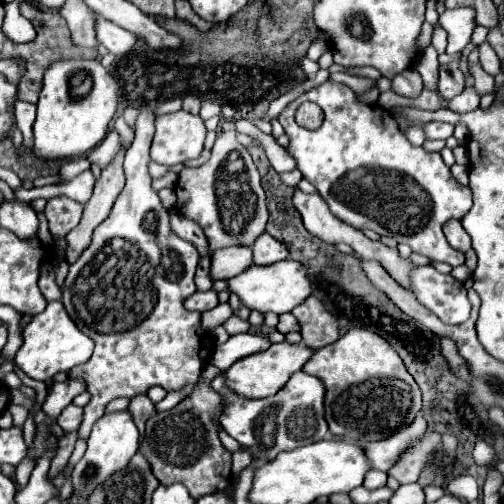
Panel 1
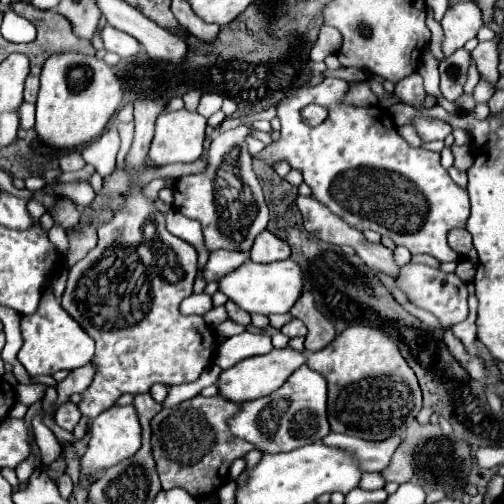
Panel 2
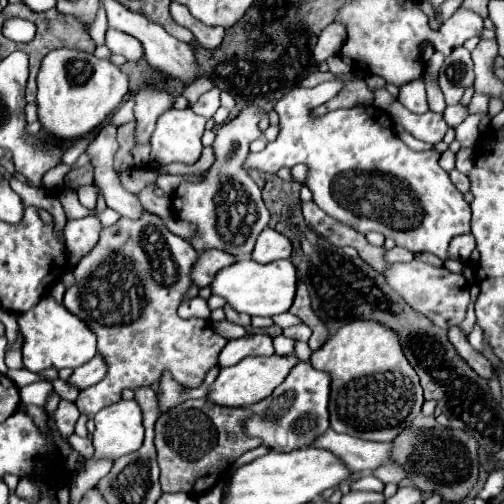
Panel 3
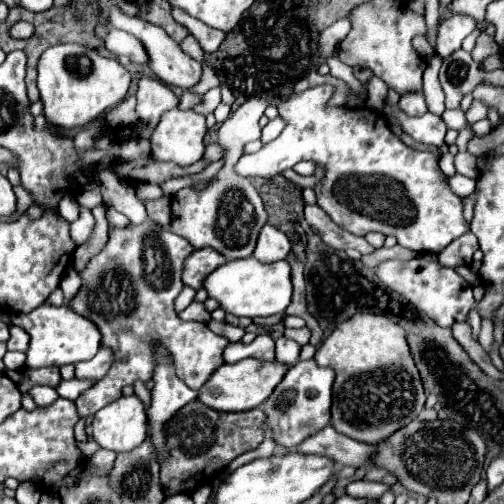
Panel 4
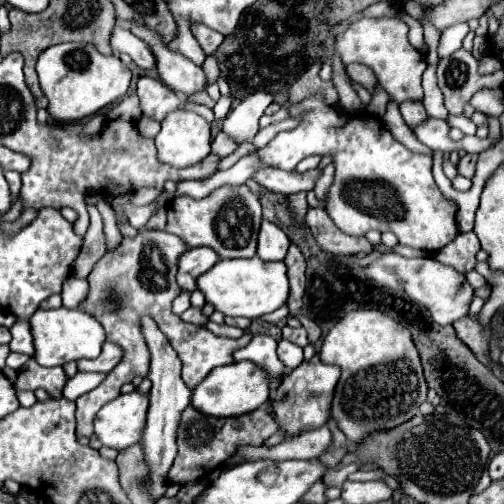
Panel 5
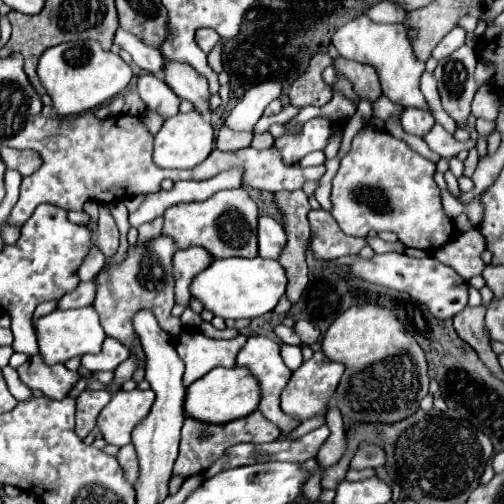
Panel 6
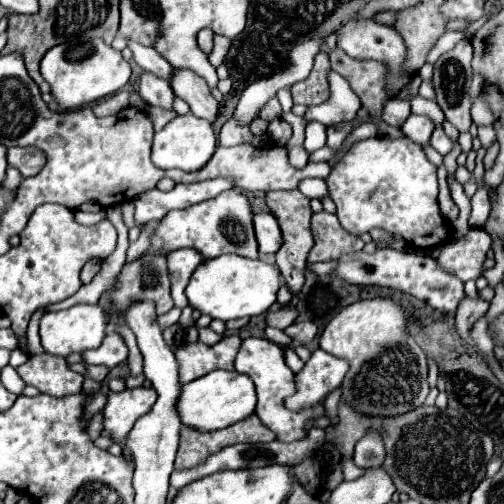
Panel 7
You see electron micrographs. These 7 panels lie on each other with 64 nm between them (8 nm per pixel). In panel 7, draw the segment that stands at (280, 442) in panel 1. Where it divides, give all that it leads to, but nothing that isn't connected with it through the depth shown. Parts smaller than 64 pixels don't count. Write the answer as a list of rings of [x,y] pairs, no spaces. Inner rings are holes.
[[[322,348],[314,350],[310,360],[304,364],[302,372],[296,374],[296,394],[286,398],[286,408],[300,410],[304,406],[312,406],[324,396],[338,388],[348,372],[348,362],[342,358],[336,358]]]

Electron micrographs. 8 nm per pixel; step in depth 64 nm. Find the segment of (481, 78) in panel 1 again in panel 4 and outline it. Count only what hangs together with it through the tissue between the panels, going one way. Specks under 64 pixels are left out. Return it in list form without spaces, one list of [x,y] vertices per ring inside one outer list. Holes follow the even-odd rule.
[[[474,100],[472,106],[470,106],[470,110],[466,112],[466,118],[468,118],[470,124],[474,124],[474,122],[478,122],[478,120],[484,120],[484,118],[486,118],[486,112],[488,112],[488,108],[486,108],[482,102]]]

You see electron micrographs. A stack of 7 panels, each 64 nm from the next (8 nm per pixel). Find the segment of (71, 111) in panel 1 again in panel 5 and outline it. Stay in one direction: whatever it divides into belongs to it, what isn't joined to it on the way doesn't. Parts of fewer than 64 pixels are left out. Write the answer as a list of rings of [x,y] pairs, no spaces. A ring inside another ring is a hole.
[[[68,42],[46,48],[38,58],[36,72],[40,78],[40,88],[48,98],[50,116],[64,124],[92,116],[104,106],[122,100],[132,78],[132,72],[118,56],[104,56],[94,44],[86,42]]]

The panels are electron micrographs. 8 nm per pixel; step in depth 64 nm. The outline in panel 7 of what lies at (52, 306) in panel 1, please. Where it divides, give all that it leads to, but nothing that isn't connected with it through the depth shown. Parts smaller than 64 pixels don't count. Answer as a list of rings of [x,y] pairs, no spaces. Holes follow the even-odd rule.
[[[76,304],[60,312],[46,312],[40,320],[42,346],[48,354],[56,354],[64,358],[72,352],[84,352],[90,348],[98,348],[106,336],[104,332],[106,324],[108,324],[108,316],[104,308],[100,308],[100,304]]]

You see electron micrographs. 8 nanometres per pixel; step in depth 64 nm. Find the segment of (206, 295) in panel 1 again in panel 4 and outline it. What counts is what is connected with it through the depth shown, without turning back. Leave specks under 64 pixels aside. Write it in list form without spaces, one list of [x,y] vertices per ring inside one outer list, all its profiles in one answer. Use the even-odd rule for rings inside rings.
[[[192,302],[186,310],[178,314],[182,320],[194,320],[194,322],[210,322],[210,314],[204,310],[204,304]]]

